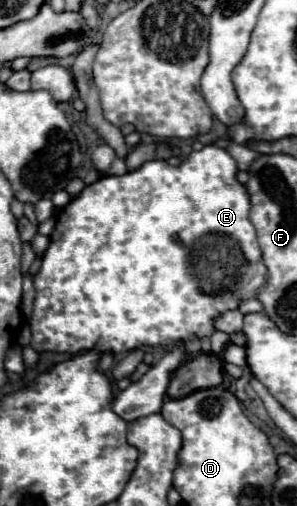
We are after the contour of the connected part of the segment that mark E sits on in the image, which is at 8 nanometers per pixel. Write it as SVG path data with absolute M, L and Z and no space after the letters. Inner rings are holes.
M208 144L208 146L204 146L202 150L190 152L190 156L188 156L180 166L170 166L166 160L150 160L150 162L146 162L144 166L140 166L138 170L134 170L134 172L126 172L124 176L102 176L98 182L86 186L78 198L72 198L70 204L64 206L62 212L58 214L56 228L54 228L54 232L52 232L52 236L50 236L50 246L48 246L48 250L46 250L44 256L42 256L40 272L34 276L36 298L34 298L32 318L30 318L30 330L32 330L32 342L30 342L30 346L32 346L36 352L68 352L68 354L78 354L78 352L84 352L84 350L90 350L90 348L98 348L98 350L102 350L102 352L112 350L112 352L116 352L116 354L124 354L124 352L130 352L130 350L142 348L142 346L148 346L148 348L156 348L156 346L174 346L174 344L186 342L186 340L190 340L190 338L194 338L194 336L198 336L198 338L210 336L210 334L214 332L214 326L212 326L212 324L214 324L214 318L216 318L220 312L238 308L240 300L244 300L244 298L254 298L254 294L258 292L258 288L266 282L266 266L264 266L264 262L262 262L262 252L260 252L260 246L258 246L258 242L256 242L256 230L254 230L252 222L248 220L248 212L250 212L250 200L248 200L246 188L236 180L236 162L232 160L232 156L230 156L224 148L220 148L220 146L216 146L216 144ZM174 234L180 236L182 244L176 244L176 242L172 240Z

